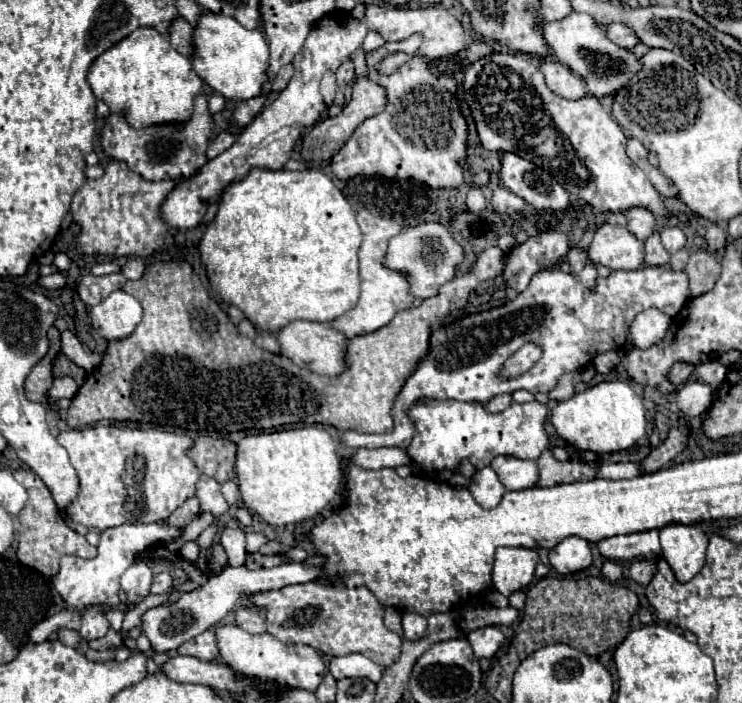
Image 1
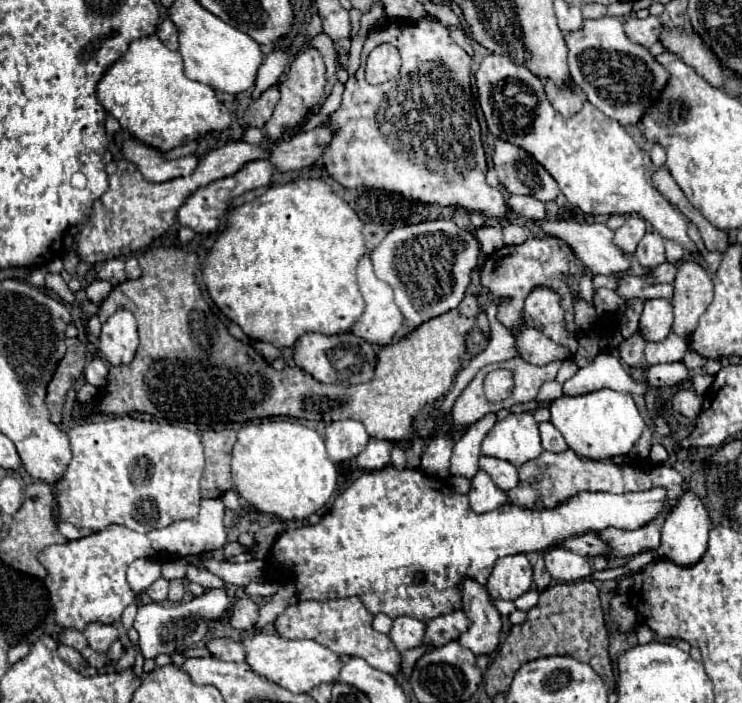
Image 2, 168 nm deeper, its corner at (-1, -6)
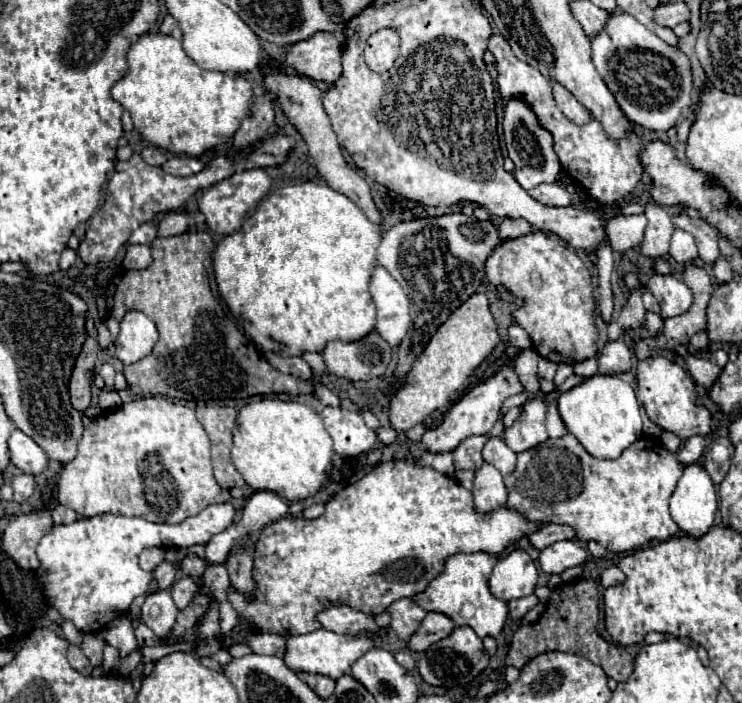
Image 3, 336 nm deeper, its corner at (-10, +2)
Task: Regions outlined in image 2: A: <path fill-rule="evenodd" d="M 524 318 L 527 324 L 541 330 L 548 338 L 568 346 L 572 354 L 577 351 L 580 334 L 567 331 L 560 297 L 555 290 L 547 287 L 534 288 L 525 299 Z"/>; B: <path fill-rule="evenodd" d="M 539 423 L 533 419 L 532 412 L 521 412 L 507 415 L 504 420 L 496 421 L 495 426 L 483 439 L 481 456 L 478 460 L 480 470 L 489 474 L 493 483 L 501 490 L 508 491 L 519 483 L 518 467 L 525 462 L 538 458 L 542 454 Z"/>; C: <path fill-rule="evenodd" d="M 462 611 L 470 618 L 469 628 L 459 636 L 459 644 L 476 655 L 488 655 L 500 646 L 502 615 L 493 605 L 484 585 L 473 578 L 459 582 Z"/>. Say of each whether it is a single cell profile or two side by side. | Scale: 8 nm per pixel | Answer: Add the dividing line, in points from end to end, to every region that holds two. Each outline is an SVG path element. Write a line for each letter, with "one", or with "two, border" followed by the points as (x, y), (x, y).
A: one
B: two, border (482, 455), (499, 457), (517, 467)
C: one

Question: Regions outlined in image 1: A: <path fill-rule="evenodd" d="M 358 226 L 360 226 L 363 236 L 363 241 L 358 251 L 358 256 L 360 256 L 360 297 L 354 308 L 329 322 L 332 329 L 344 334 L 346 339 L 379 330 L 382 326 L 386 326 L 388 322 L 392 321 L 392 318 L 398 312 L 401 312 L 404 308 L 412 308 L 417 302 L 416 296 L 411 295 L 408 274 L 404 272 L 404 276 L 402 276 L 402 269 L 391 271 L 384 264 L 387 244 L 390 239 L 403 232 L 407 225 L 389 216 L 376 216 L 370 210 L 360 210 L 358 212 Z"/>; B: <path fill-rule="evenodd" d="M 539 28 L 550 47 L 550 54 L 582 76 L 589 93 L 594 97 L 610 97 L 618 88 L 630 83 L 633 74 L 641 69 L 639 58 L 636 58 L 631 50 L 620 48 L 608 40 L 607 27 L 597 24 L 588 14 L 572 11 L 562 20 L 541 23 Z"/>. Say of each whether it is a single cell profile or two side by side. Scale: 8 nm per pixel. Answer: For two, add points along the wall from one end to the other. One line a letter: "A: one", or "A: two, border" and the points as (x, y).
A: one
B: one

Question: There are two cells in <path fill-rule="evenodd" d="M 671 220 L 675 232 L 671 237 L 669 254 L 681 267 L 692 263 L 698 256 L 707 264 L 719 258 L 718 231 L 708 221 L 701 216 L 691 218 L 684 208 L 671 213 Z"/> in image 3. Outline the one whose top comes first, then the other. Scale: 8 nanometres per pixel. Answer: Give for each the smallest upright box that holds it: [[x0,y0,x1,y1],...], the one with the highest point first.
[[671,208,721,264],[669,229,699,267]]

